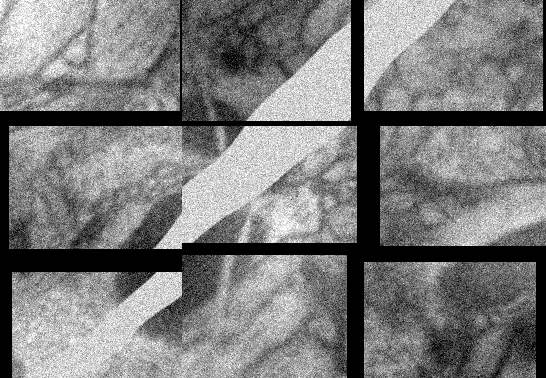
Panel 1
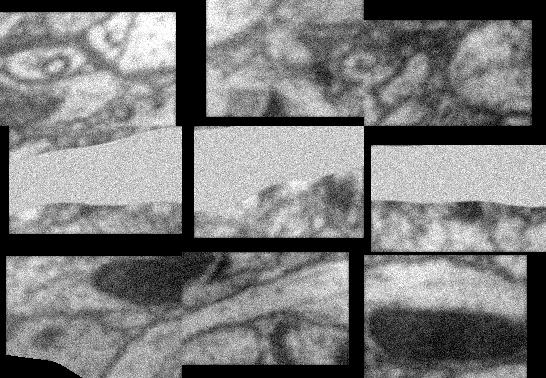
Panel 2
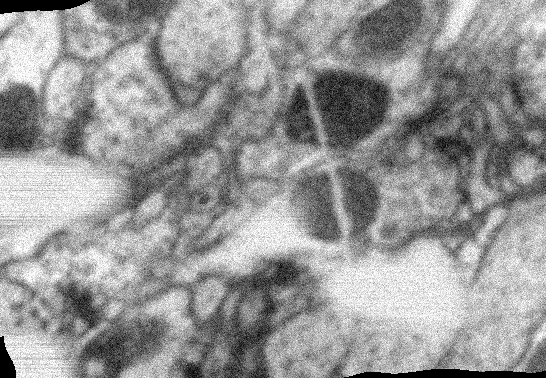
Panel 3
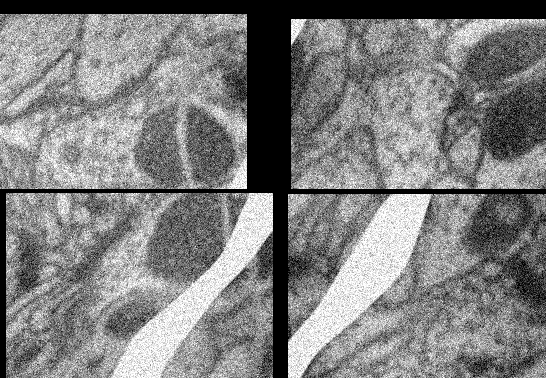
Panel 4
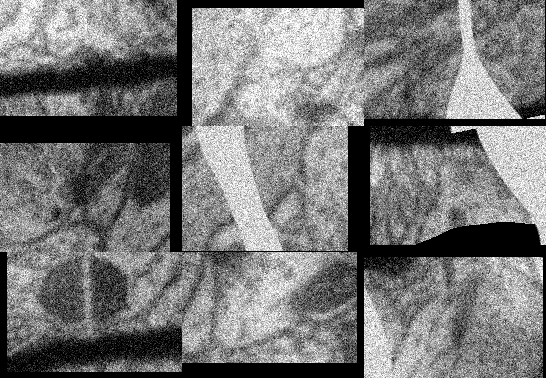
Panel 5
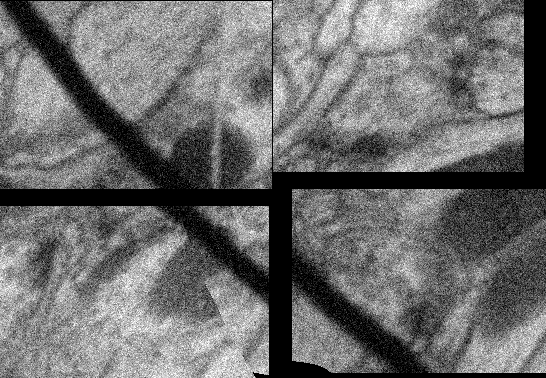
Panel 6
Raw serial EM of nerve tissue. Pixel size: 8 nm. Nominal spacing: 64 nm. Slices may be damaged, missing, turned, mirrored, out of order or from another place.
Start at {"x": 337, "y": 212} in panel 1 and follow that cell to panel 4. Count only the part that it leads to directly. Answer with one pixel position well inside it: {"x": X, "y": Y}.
{"x": 380, "y": 38}

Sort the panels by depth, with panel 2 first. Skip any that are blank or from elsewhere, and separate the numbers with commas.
2, 1, 6, 5, 4, 3

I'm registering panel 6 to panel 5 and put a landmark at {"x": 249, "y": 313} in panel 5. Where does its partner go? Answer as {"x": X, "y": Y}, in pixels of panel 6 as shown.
{"x": 381, "y": 24}

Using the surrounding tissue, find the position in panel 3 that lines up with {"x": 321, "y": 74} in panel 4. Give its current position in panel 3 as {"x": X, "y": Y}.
{"x": 266, "y": 119}

